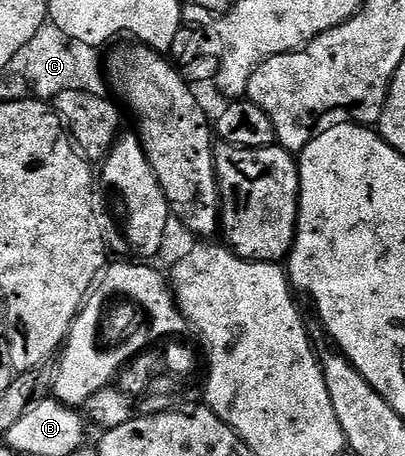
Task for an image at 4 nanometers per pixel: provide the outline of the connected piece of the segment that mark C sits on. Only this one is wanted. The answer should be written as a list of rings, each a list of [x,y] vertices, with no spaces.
[[[46,25],[23,45],[23,49],[17,54],[16,62],[21,63],[19,74],[29,83],[29,90],[36,98],[42,101],[53,101],[59,93],[95,93],[106,94],[107,71],[103,66],[103,55],[98,48],[91,45],[83,45],[83,41],[74,41],[67,37],[63,29],[52,25]]]

